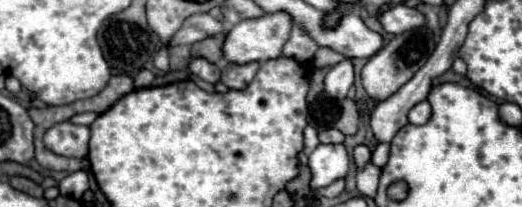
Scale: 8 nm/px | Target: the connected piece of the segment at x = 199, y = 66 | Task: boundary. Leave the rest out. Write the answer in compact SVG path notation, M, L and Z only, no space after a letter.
M190 57L190 63L188 63L188 69L198 75L200 79L208 81L208 83L216 83L220 79L220 67L210 63L208 59L202 59L202 57Z

